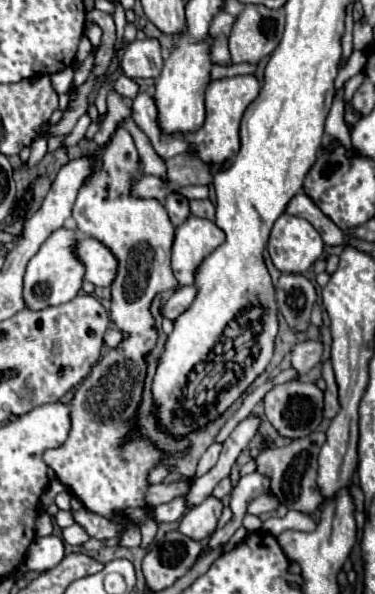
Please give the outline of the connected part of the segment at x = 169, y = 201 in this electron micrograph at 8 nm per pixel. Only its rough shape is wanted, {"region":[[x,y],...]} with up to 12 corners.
{"region":[[178,194],[166,198],[164,208],[174,226],[190,216],[188,198]]}

